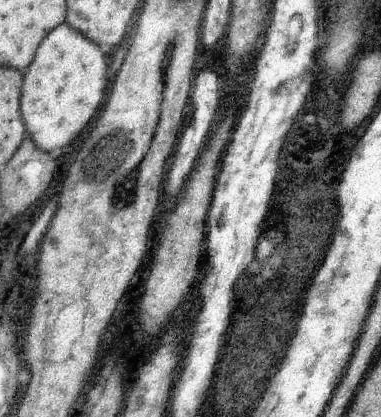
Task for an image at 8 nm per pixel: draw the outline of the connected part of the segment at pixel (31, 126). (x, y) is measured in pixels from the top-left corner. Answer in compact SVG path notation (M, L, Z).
M67 23L51 32L38 48L25 74L21 103L27 134L42 151L55 154L69 148L107 100L109 62L105 52L105 47Z

